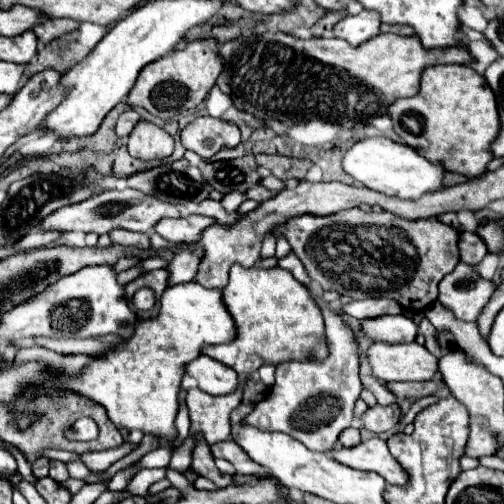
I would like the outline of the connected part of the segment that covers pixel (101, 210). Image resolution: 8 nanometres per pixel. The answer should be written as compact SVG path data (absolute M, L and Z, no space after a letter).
M132 188L126 190L110 190L110 192L102 192L98 196L92 196L84 202L72 204L72 206L64 206L56 212L52 212L50 216L46 216L40 226L44 230L56 230L56 232L72 232L72 230L80 230L80 232L94 232L94 234L108 234L112 228L126 228L126 230L134 230L134 232L148 232L156 226L156 222L160 222L162 218L184 218L190 214L204 214L204 216L212 216L216 222L220 224L232 224L234 220L238 220L238 214L226 214L224 208L220 206L220 202L216 200L202 200L202 202L188 202L188 204L164 204L160 200L152 200L152 196L144 196L142 192L136 192Z

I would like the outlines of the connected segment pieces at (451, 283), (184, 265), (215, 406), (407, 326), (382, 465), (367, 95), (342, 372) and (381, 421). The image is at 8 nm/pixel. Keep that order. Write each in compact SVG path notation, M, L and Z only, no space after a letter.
M460 262L440 282L440 304L446 306L458 320L474 322L488 304L496 286L482 280L470 264Z
M180 250L166 266L168 284L174 286L180 282L192 282L196 268L198 268L198 262L200 262L200 256L202 256L202 250L192 250L192 252Z
M246 378L238 380L238 386L230 394L212 396L200 388L190 388L186 392L186 404L190 410L192 428L190 434L202 432L208 444L218 444L230 438L230 412L242 402L242 392L246 388Z
M378 316L370 320L360 320L362 336L372 342L386 344L406 344L412 342L418 334L416 324L406 316Z
M374 436L366 442L360 442L354 448L340 448L332 452L334 460L340 464L346 464L356 470L372 470L378 472L388 484L396 486L406 486L410 482L408 472L394 460L394 456L388 452L386 440Z
M266 30L264 34L240 36L236 40L224 42L218 50L224 60L224 70L218 78L218 88L226 92L238 110L250 112L256 118L268 120L284 120L286 116L296 118L318 118L324 122L334 122L344 128L354 128L356 120L370 122L376 116L386 114L388 106L398 98L416 96L420 92L420 76L426 68L436 64L472 64L474 58L464 46L448 46L448 48L424 48L420 38L414 36L398 36L398 34L378 34L360 46L350 46L340 38L310 38L298 40L290 34Z
M288 252L284 258L278 260L278 266L290 270L302 284L306 284L318 306L322 308L324 322L326 322L326 340L334 340L330 356L324 362L300 362L288 360L276 366L276 382L268 390L268 394L254 404L254 410L242 420L246 426L254 426L266 432L284 432L296 440L300 440L306 448L314 452L330 452L340 436L340 432L352 426L352 410L360 396L362 384L358 378L358 342L352 334L350 326L328 310L326 302L322 302L316 284L312 284L306 268L300 264L294 252Z
M376 404L374 408L368 408L362 414L362 426L368 428L370 432L376 432L376 434L392 430L398 420L400 420L400 406L398 404L390 404L390 406Z

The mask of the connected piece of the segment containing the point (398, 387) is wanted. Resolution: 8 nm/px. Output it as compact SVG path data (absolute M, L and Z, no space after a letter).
M390 382L388 388L398 396L398 398L414 398L420 400L424 396L436 394L440 390L442 382Z

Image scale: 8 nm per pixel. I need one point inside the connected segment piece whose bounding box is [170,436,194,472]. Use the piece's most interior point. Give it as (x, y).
(180, 461)

